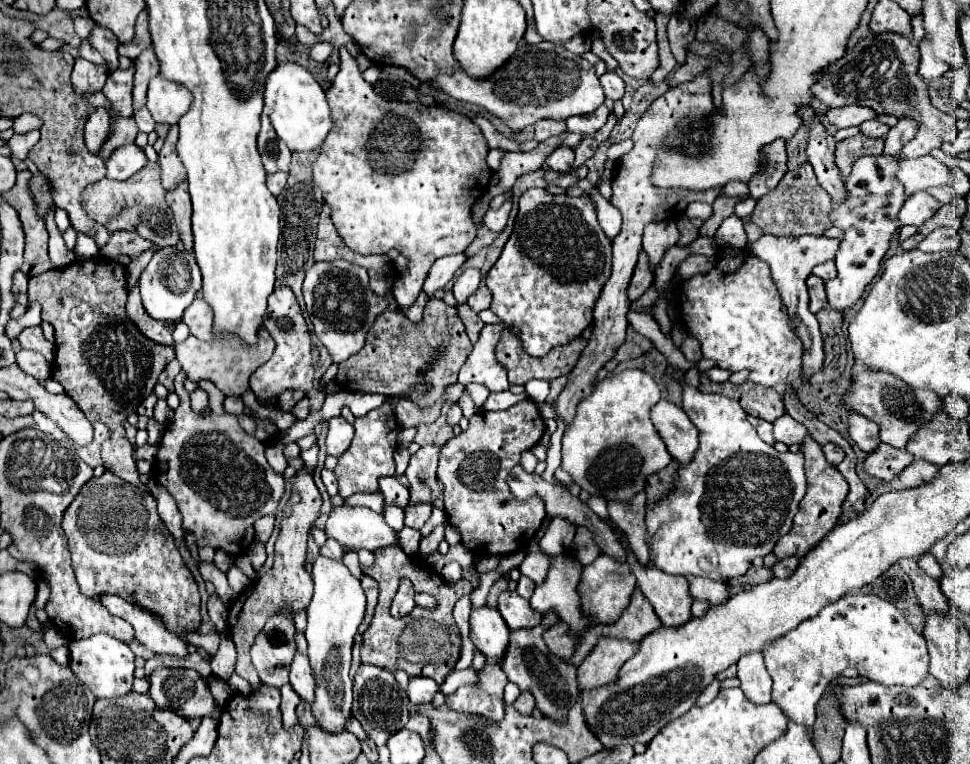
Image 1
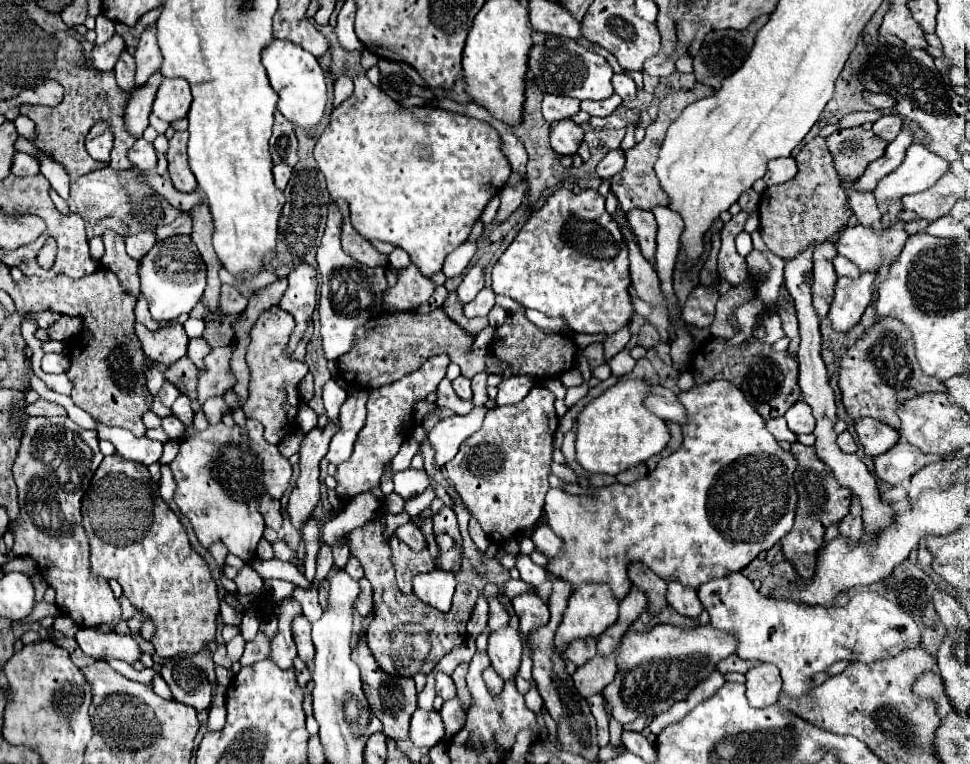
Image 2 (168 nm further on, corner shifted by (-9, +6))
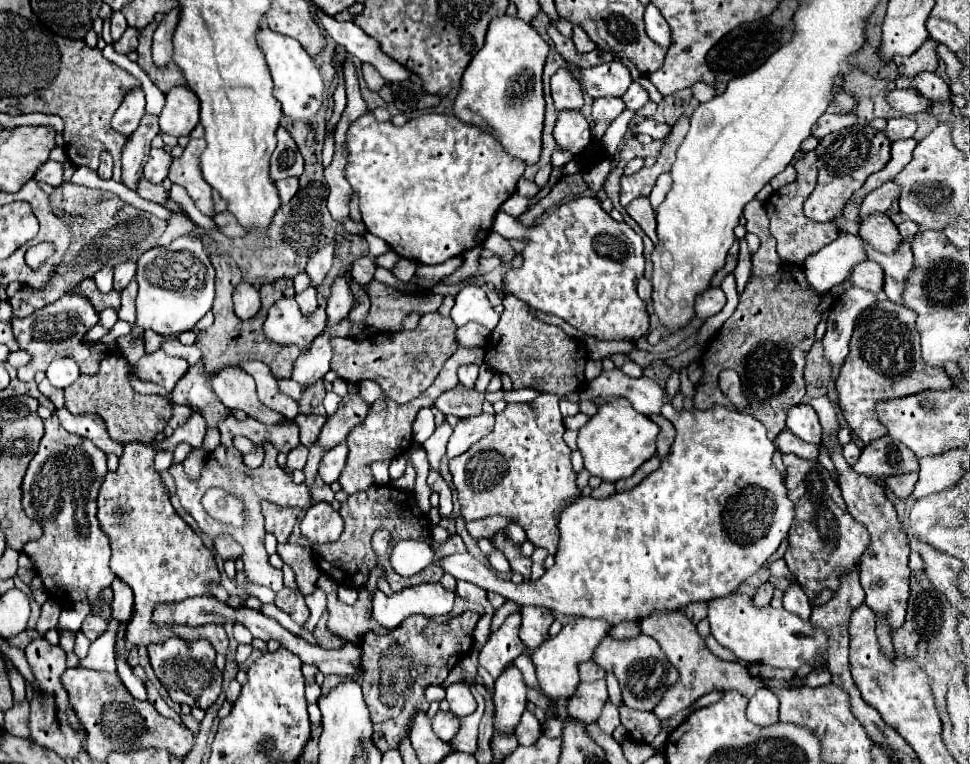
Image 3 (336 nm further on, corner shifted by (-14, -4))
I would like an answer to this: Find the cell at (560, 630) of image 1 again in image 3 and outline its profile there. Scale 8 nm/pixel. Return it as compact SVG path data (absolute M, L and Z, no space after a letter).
M586 660L578 666L580 670L580 680L582 682L594 682L594 680L600 680L606 676L606 670L598 668L598 664L594 664L594 660Z

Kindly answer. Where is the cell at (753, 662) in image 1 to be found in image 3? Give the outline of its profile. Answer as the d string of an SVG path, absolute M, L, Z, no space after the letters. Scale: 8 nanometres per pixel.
M760 688L748 702L748 718L758 726L778 722L778 696L770 688Z

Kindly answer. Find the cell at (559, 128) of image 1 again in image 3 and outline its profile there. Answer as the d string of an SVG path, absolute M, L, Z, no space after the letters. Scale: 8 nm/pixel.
M566 68L558 70L552 76L550 88L552 88L552 100L554 100L556 112L562 112L562 110L578 112L584 106L580 84L576 84L576 80L570 76L570 72Z

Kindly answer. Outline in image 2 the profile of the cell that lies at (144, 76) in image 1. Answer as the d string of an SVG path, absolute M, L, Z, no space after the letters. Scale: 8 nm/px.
M157 72L145 86L139 86L125 108L125 128L133 138L141 138L143 130L149 126L149 114L151 114L151 104L155 100L155 92L161 84L163 76Z

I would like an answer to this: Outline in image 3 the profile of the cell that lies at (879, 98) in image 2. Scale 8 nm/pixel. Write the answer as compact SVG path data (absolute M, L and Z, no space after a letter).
M906 88L906 90L890 90L886 94L886 100L890 104L890 108L902 112L902 114L920 114L928 108L928 102L926 98L922 98L916 90L912 88Z

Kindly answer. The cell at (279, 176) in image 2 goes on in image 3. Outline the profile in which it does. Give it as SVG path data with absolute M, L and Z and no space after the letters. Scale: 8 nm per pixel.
M298 178L278 180L278 182L276 182L276 188L278 188L278 194L280 194L282 204L288 204L290 198L292 198L292 196L296 194L296 190L298 190Z

